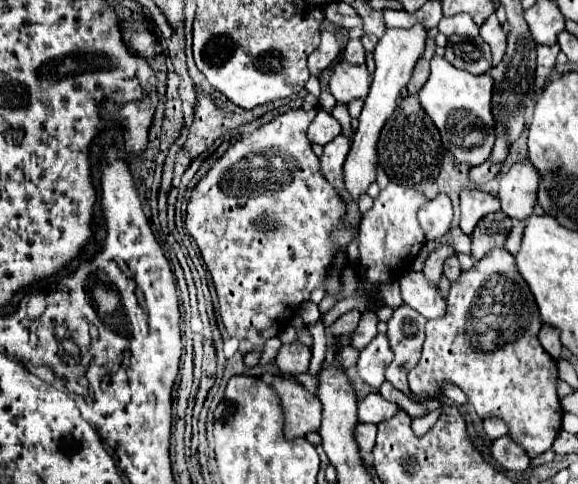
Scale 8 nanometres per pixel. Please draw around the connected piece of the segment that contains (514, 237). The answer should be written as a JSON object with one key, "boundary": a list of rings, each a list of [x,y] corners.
{"boundary":[[[513,220],[513,228],[511,228],[511,232],[509,232],[509,236],[507,236],[507,242],[505,242],[505,250],[507,250],[507,252],[511,252],[511,254],[517,254],[517,252],[519,252],[523,228],[525,228],[525,222]]]}

